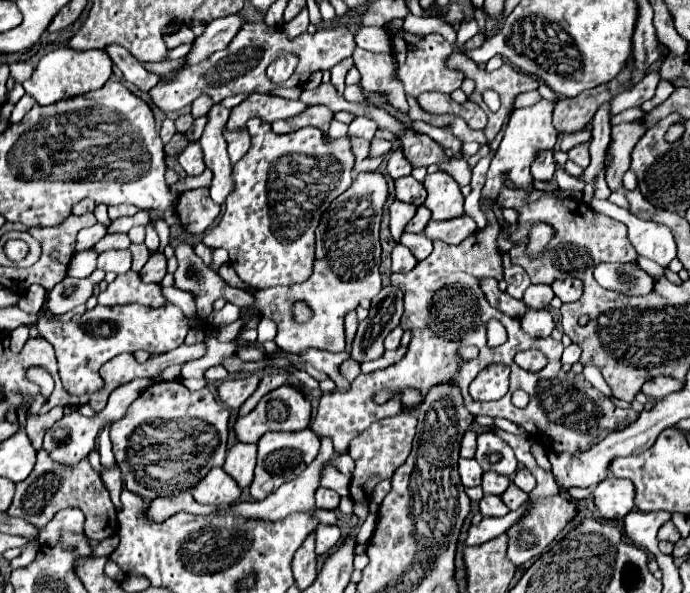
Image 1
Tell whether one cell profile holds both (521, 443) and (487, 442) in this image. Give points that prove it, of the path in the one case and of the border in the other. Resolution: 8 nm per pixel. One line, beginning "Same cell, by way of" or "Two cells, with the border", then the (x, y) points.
Two cells, with the border (491, 431), (497, 433), (505, 442), (507, 442), (507, 444), (509, 444), (509, 446), (511, 446), (520, 466)

